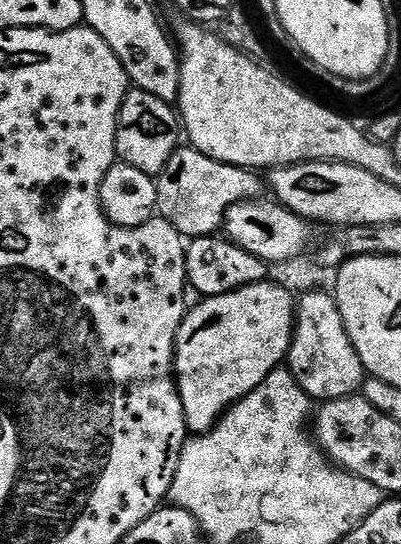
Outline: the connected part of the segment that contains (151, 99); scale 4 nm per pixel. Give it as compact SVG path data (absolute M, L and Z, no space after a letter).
M132 88L119 109L115 136L116 158L122 164L137 167L137 171L158 175L180 145L181 122L176 110L168 102L157 99L157 95Z

